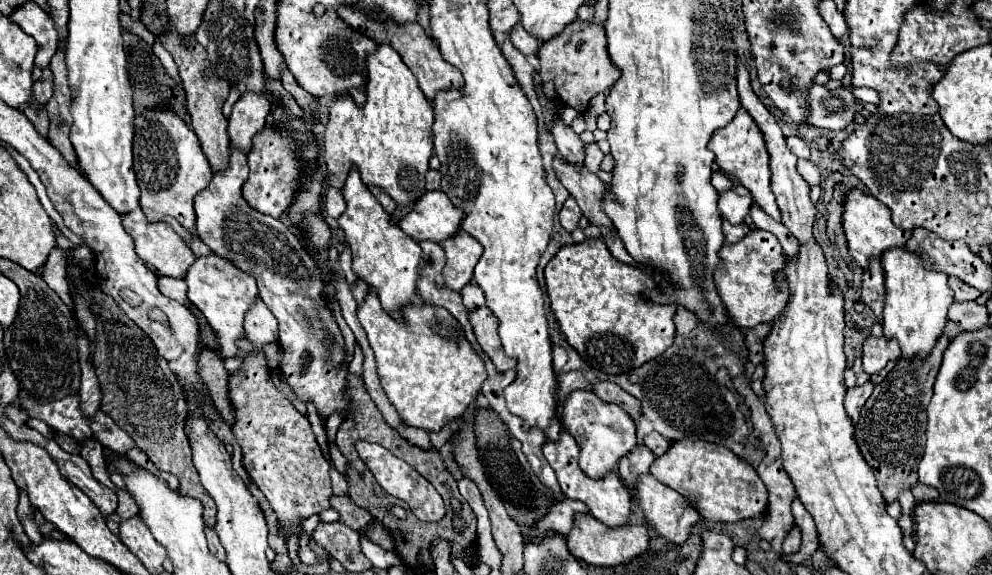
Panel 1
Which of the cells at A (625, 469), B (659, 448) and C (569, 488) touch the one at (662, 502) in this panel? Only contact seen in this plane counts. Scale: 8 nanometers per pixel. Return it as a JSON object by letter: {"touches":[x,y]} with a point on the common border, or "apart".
{"A":{"touches":[638,479]},"B":"apart","C":{"touches":[634,498]}}

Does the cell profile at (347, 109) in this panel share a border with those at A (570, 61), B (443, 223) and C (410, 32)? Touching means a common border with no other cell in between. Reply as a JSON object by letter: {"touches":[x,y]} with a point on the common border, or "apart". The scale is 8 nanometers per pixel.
{"A":"apart","B":{"touches":[419,198]},"C":{"touches":[409,69]}}

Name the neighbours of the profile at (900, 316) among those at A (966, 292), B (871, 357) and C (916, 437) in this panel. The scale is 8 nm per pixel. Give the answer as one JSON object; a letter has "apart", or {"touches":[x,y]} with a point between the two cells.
{"A":{"touches":[951,289]},"B":{"touches":[897,343]},"C":{"touches":[931,348]}}

